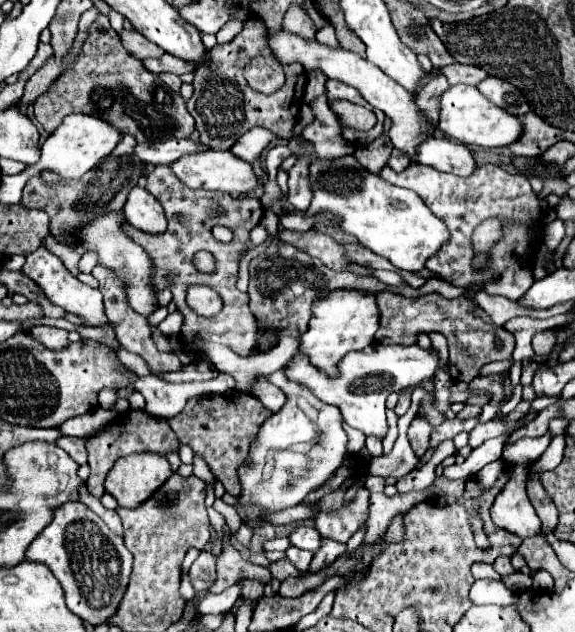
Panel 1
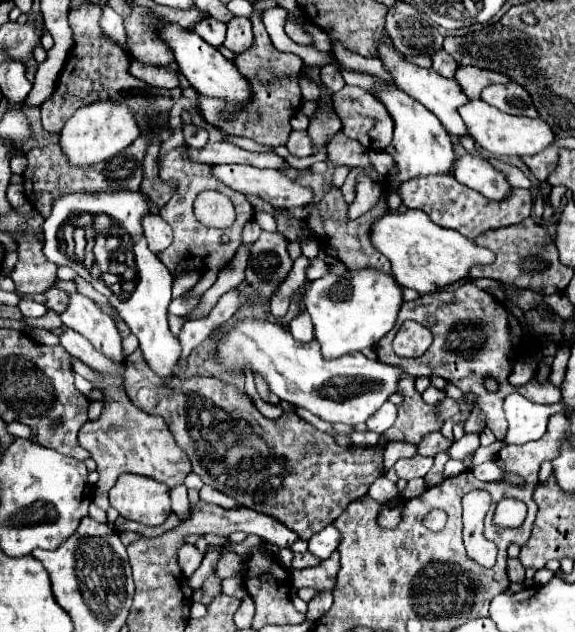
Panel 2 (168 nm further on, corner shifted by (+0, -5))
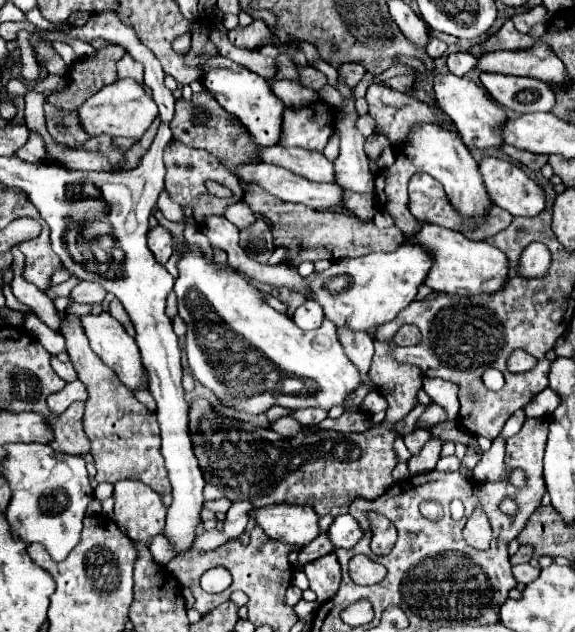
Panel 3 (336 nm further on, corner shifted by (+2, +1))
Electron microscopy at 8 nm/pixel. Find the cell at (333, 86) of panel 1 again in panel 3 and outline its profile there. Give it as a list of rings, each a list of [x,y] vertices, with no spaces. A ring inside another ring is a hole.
[[[372,84],[366,92],[366,100],[368,100],[368,106],[370,106],[370,116],[374,118],[376,122],[376,128],[378,130],[384,130],[386,138],[390,140],[390,144],[394,146],[402,146],[406,140],[408,140],[408,134],[410,130],[416,126],[416,124],[436,124],[436,126],[442,126],[446,120],[452,124],[452,120],[440,110],[440,108],[434,108],[432,104],[426,104],[426,102],[420,102],[416,100],[414,96],[410,94],[400,94],[396,90],[388,90],[386,86],[382,84]]]

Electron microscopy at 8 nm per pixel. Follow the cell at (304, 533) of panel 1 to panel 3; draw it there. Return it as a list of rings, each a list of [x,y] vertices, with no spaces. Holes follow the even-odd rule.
[[[344,514],[334,520],[334,524],[328,530],[328,536],[332,544],[338,548],[352,548],[356,546],[356,542],[360,542],[360,538],[364,536],[364,530],[350,514]]]

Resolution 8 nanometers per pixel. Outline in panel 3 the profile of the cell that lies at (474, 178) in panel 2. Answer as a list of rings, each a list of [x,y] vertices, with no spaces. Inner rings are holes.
[[[484,158],[480,174],[492,200],[512,216],[538,216],[544,210],[544,190],[518,166],[498,158]]]

